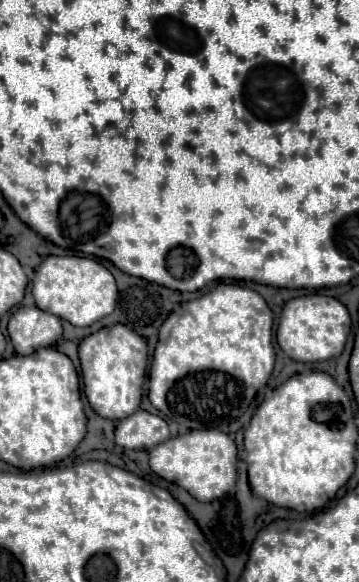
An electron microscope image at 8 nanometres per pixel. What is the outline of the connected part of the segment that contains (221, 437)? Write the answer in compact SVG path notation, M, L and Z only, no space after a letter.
M192 430L150 450L150 468L160 478L182 486L198 502L222 498L236 482L236 444L220 430Z

